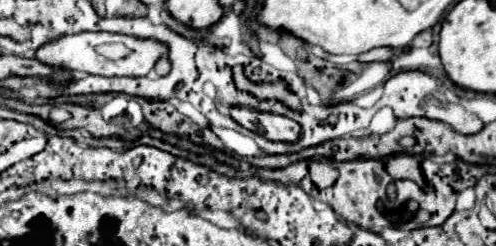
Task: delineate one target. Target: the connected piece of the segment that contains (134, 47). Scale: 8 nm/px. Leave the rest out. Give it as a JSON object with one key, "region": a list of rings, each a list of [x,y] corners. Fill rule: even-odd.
{"region":[[[75,33],[75,35],[61,35],[57,39],[51,39],[43,43],[35,51],[35,59],[43,65],[63,69],[63,71],[83,71],[83,73],[93,73],[93,75],[103,75],[103,77],[143,77],[147,75],[155,63],[165,55],[169,49],[157,39],[139,39],[131,35],[119,35],[119,33]]]}

